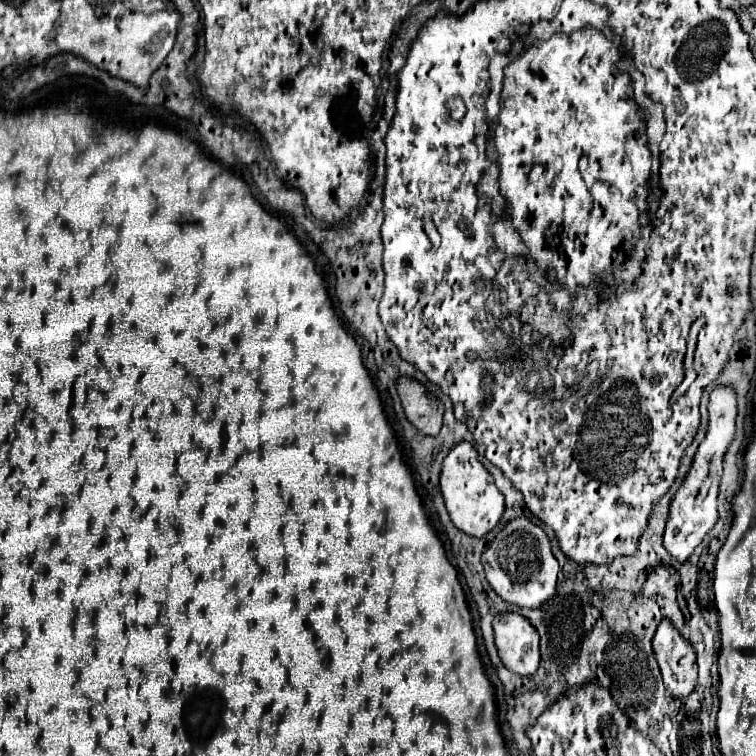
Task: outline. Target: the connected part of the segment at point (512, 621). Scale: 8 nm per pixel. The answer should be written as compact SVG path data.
M498 612L494 622L496 650L504 666L516 674L530 676L538 670L540 648L538 648L538 632L518 612Z

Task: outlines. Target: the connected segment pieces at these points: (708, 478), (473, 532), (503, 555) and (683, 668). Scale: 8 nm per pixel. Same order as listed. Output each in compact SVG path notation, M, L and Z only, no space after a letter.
M732 384L716 386L708 396L708 432L702 444L698 446L692 466L686 472L686 478L678 486L676 494L670 500L670 512L664 532L664 548L670 556L674 556L678 562L688 560L688 556L694 552L694 548L702 542L708 530L714 528L718 520L718 508L716 508L716 496L718 496L718 482L722 476L722 460L724 452L734 436L736 430L736 396L732 390Z
M466 440L452 446L450 452L446 454L446 458L442 460L440 490L442 490L442 496L444 496L444 502L446 502L446 508L450 512L454 526L468 536L480 538L486 532L494 530L494 526L498 524L498 520L504 512L502 492L496 488L490 472L478 460L476 448Z
M518 516L506 522L496 532L494 540L482 554L482 564L486 580L490 582L494 592L506 602L518 604L520 608L538 608L554 596L556 576L560 570L558 560L552 554L550 538L546 536L546 532L540 526L532 524L526 516Z
M668 618L660 620L654 634L654 654L658 656L658 666L666 688L672 696L684 698L696 686L698 664L692 644L674 628Z

